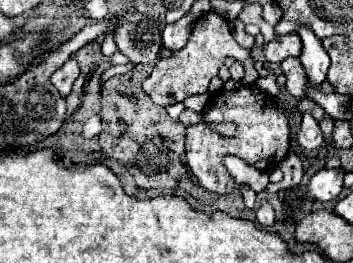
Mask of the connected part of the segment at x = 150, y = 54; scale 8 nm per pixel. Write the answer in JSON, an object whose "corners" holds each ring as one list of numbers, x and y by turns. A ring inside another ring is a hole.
{"corners":[[152,21,120,23,110,35,120,53,124,53,134,65,152,65,160,59,162,37]]}

